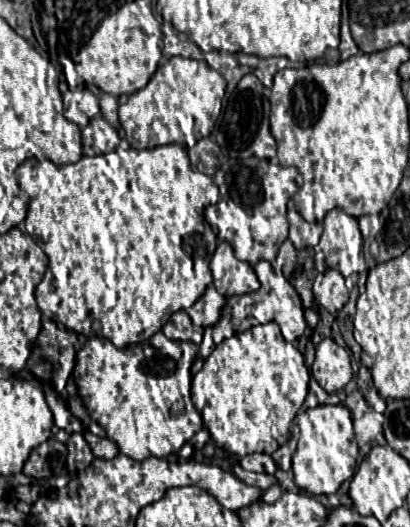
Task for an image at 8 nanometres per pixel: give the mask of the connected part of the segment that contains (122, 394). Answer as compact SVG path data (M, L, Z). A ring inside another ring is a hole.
M159 332L145 344L127 346L121 350L113 346L113 342L109 342L107 338L95 336L95 338L89 338L85 346L77 352L73 378L77 384L79 396L83 398L91 418L107 430L107 438L113 440L125 456L133 460L145 460L151 456L165 458L177 452L195 432L203 428L203 418L193 406L191 399L191 367L198 355L198 350L198 345L192 342L167 340Z

